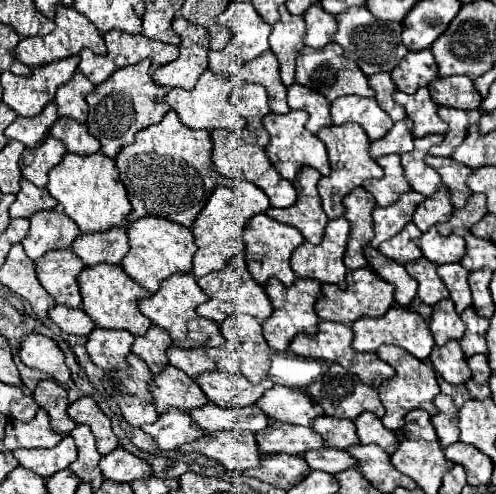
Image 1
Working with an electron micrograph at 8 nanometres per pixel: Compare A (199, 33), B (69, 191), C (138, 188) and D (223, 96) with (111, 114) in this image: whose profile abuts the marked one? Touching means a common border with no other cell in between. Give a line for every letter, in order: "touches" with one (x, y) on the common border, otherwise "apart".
A: touches (155, 82)
B: touches (107, 155)
C: touches (139, 130)
D: touches (164, 101)

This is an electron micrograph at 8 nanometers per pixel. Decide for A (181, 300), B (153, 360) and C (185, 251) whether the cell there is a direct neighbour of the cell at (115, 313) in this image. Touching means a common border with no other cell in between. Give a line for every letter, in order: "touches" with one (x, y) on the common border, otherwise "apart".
A: touches (141, 310)
B: touches (145, 332)
C: touches (134, 280)

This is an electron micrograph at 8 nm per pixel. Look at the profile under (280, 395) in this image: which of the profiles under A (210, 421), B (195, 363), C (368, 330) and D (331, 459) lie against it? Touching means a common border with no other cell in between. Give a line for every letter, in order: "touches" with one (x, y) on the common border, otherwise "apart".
A: touches (262, 410)
B: apart
C: apart
D: apart

